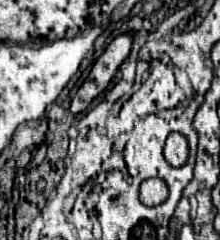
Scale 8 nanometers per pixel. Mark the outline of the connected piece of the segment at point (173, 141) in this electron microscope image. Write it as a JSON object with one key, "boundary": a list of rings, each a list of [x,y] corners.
{"boundary":[[[170,133],[164,145],[164,159],[172,167],[182,167],[188,159],[188,141],[180,133]]]}

